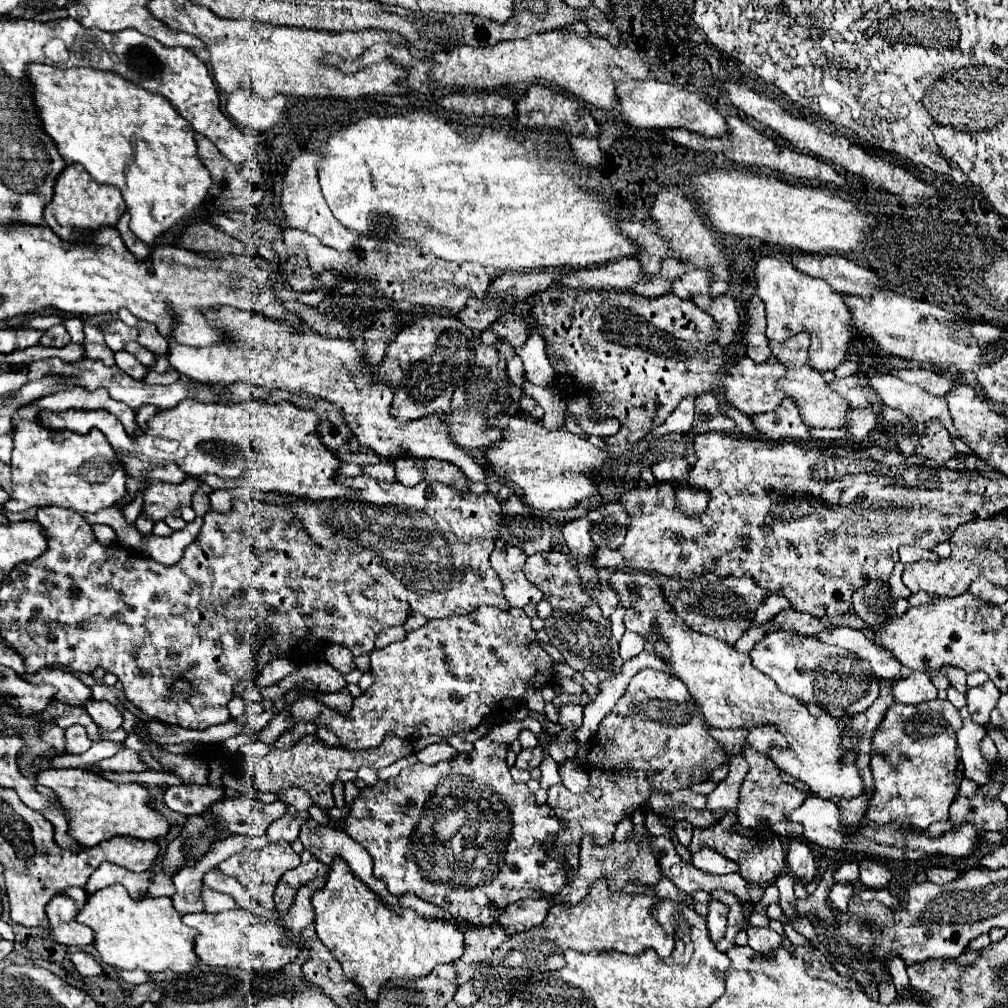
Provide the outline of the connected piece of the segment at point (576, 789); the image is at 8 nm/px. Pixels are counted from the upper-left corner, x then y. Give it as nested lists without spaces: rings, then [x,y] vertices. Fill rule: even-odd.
[[[563,761],[563,765],[559,765],[559,775],[563,785],[573,791],[573,793],[583,793],[583,789],[595,797],[599,797],[599,789],[593,789],[589,783],[589,775],[583,767],[575,767],[575,761]],[[595,791],[595,793],[593,793]]]

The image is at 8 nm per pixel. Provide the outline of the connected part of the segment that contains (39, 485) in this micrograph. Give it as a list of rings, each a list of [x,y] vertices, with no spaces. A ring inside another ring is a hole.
[[[73,387],[70,392],[59,393],[33,401],[19,409],[13,417],[13,457],[11,457],[11,500],[4,508],[11,513],[26,511],[32,507],[49,507],[57,505],[63,509],[73,509],[77,513],[97,513],[99,509],[113,507],[125,495],[125,469],[121,467],[117,453],[111,449],[105,435],[93,429],[87,435],[71,433],[71,431],[55,431],[39,425],[39,411],[53,410],[63,412],[67,409],[107,409],[119,421],[125,423],[127,433],[135,433],[135,413],[113,401],[105,389],[97,389],[93,393]]]

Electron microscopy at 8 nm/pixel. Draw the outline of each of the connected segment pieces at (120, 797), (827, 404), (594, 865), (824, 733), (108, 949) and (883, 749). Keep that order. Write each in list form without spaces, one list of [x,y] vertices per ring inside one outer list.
[[[43,769],[35,773],[35,781],[49,787],[65,811],[69,835],[81,847],[93,847],[101,841],[125,835],[135,839],[159,839],[169,831],[167,819],[151,807],[149,791],[139,783],[111,783],[83,769]]]
[[[797,333],[791,339],[783,341],[783,343],[775,343],[769,341],[771,353],[773,357],[787,365],[787,373],[779,379],[779,389],[783,389],[783,393],[787,397],[791,397],[799,409],[799,415],[803,417],[803,423],[807,427],[839,427],[845,423],[845,413],[849,411],[849,405],[843,401],[843,397],[839,397],[837,393],[831,393],[829,385],[823,381],[821,373],[811,369],[807,365],[807,347],[809,343],[805,341],[805,337],[809,337],[807,333]]]
[[[585,835],[581,839],[581,847],[579,847],[579,869],[575,873],[571,873],[567,885],[563,889],[559,889],[557,895],[551,895],[553,905],[573,905],[579,899],[583,899],[589,889],[599,881],[605,879],[607,887],[611,891],[620,891],[624,888],[628,881],[635,883],[643,883],[643,885],[655,885],[661,879],[661,869],[655,861],[655,855],[651,853],[651,837],[643,837],[637,839],[635,835],[629,835],[623,843],[607,843],[605,847],[599,847],[593,843],[593,837]]]
[[[627,571],[619,573],[619,603],[625,607],[625,629],[633,631],[645,639],[651,637],[651,629],[657,631],[667,649],[669,657],[663,659],[667,667],[671,667],[671,675],[681,679],[697,705],[703,711],[705,725],[717,729],[729,727],[747,727],[747,725],[763,725],[769,723],[779,729],[787,741],[787,747],[771,747],[771,761],[785,773],[801,779],[823,799],[839,799],[839,797],[857,797],[863,791],[861,777],[855,767],[855,753],[843,755],[843,721],[827,715],[817,705],[803,705],[795,697],[781,693],[775,681],[763,675],[753,667],[751,657],[747,653],[737,653],[735,647],[725,641],[717,641],[715,637],[701,635],[689,629],[673,607],[665,603],[661,597],[661,587],[651,573],[643,571]]]
[[[111,885],[91,893],[87,903],[79,909],[77,919],[93,929],[93,943],[101,961],[117,969],[143,969],[147,973],[171,969],[183,973],[197,965],[197,955],[193,951],[195,929],[181,921],[181,915],[175,911],[169,897],[145,895],[135,901],[123,885]]]
[[[927,701],[919,705],[895,703],[885,713],[881,725],[871,737],[871,773],[875,779],[875,791],[869,799],[865,817],[871,823],[885,825],[891,821],[911,823],[919,829],[927,829],[935,821],[949,819],[949,805],[955,797],[955,767],[957,767],[957,731],[961,729],[959,711],[949,701]]]

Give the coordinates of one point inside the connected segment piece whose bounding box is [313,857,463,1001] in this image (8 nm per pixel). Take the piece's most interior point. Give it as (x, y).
(373, 941)

